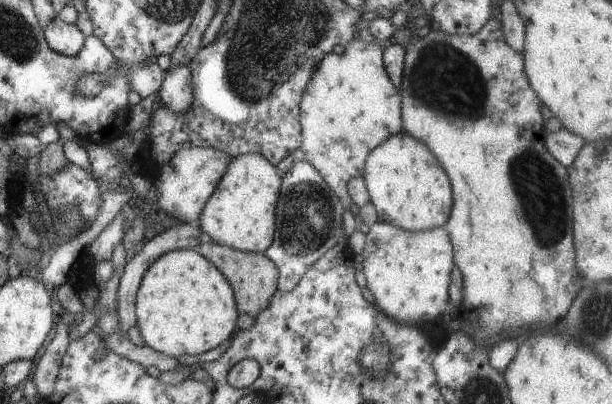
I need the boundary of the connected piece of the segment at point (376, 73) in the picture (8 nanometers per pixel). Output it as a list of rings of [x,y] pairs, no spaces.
[[[355,36],[342,48],[323,55],[305,85],[299,101],[299,110],[299,148],[304,153],[304,159],[322,176],[326,185],[338,197],[343,209],[353,209],[347,192],[349,179],[362,175],[369,151],[387,137],[402,131],[401,97],[398,88],[392,85],[386,75],[383,44],[366,43]]]

